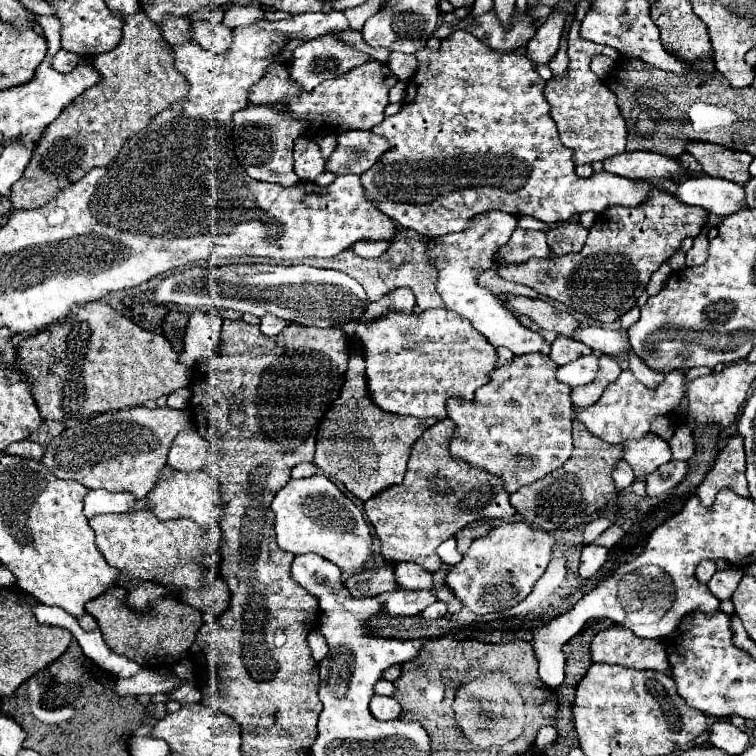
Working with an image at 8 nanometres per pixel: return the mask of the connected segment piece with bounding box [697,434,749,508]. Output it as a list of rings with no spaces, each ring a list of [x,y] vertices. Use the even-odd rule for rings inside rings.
[[[739,434],[729,438],[727,446],[719,452],[713,470],[701,482],[697,492],[701,504],[705,508],[711,508],[717,492],[723,488],[733,488],[735,494],[749,498],[745,480],[745,450],[743,450],[743,438]]]

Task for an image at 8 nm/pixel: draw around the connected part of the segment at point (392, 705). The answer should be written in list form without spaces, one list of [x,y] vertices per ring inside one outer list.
[[[373,696],[369,702],[369,710],[377,720],[395,720],[401,712],[401,706],[395,702],[395,698]]]

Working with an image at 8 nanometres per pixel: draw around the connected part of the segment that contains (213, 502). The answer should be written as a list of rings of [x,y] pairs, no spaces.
[[[205,470],[197,472],[175,472],[169,480],[159,482],[149,494],[149,510],[155,512],[157,518],[191,518],[199,526],[209,526],[213,522],[221,522],[221,506],[219,502],[219,482],[207,474]]]

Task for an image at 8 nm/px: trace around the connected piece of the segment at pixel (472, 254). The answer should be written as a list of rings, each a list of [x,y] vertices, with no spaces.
[[[489,212],[481,218],[471,220],[471,228],[447,234],[445,238],[435,238],[427,244],[427,258],[437,268],[437,292],[445,302],[447,310],[457,312],[459,316],[467,318],[475,330],[479,330],[495,348],[509,348],[515,356],[523,356],[529,352],[549,354],[551,346],[545,342],[545,338],[529,330],[519,322],[517,316],[513,316],[509,310],[505,310],[503,302],[499,302],[489,290],[477,284],[477,278],[481,272],[493,268],[491,256],[505,246],[505,242],[511,238],[513,230],[517,228],[517,218],[505,212]]]

